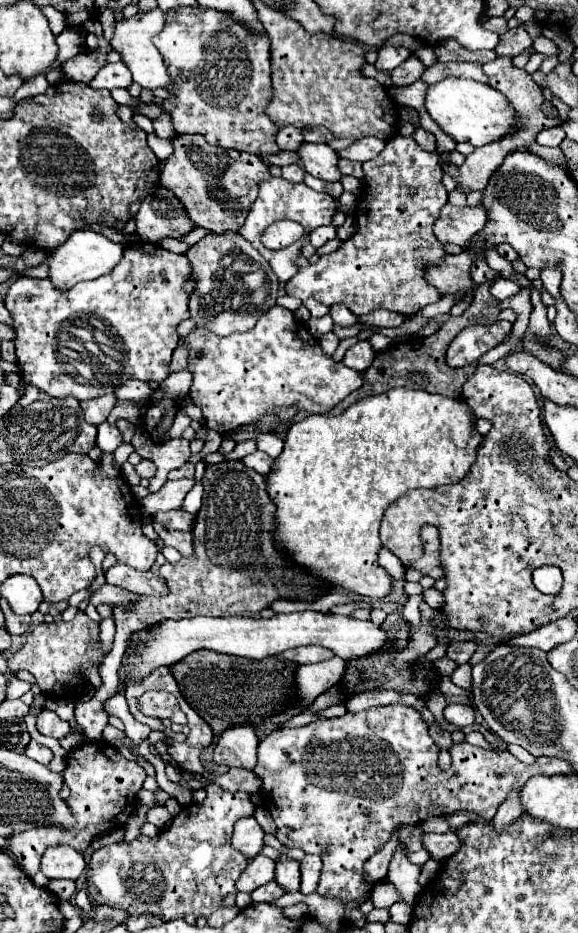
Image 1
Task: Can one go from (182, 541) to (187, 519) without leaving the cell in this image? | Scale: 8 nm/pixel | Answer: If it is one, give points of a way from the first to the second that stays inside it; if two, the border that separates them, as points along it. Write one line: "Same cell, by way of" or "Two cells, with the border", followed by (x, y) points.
Two cells, with the border (153, 520), (161, 522), (161, 524), (165, 526), (165, 528), (168, 528), (169, 530), (191, 531)

